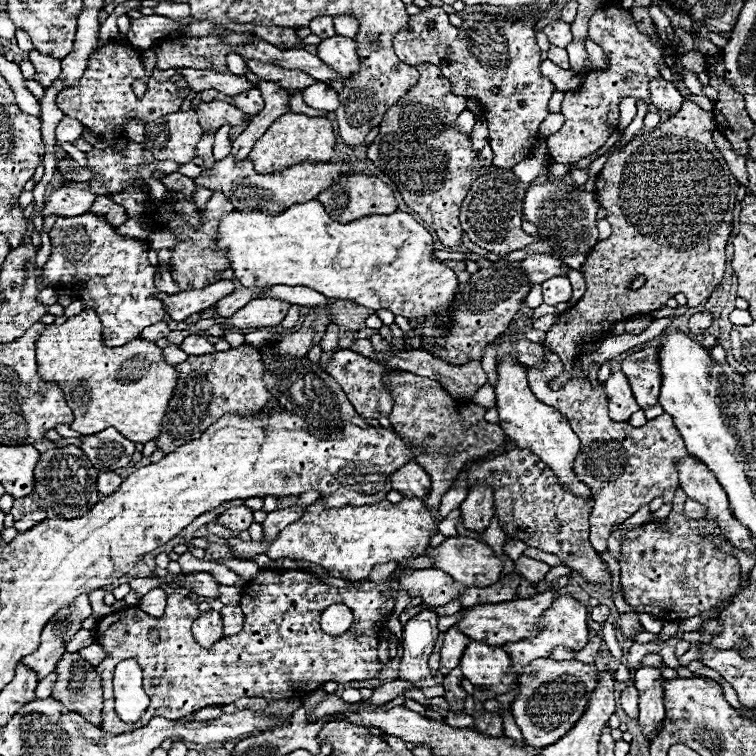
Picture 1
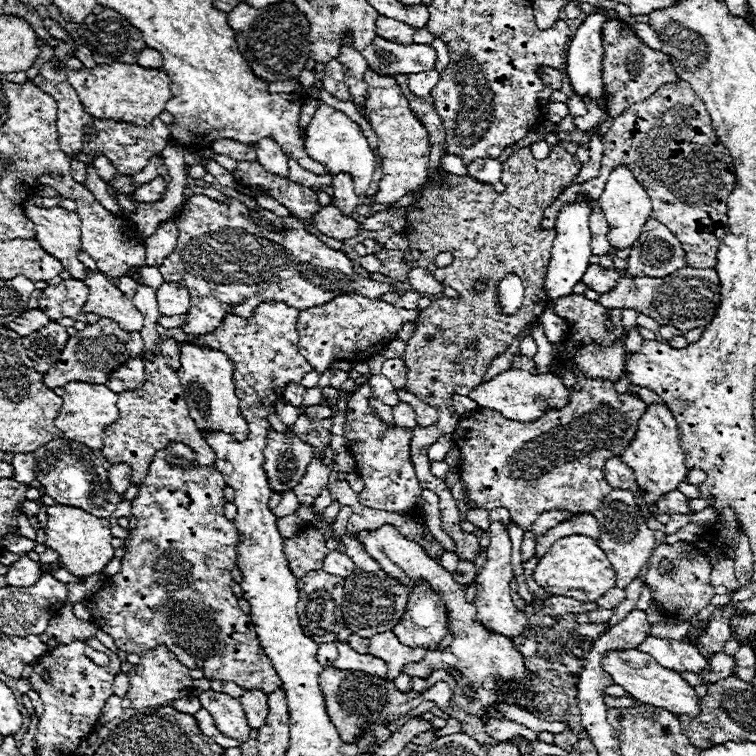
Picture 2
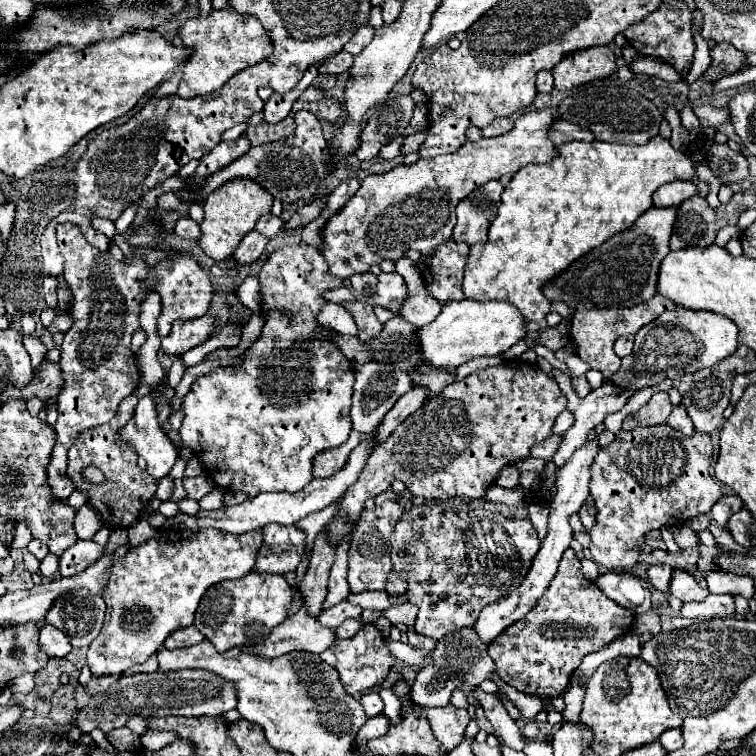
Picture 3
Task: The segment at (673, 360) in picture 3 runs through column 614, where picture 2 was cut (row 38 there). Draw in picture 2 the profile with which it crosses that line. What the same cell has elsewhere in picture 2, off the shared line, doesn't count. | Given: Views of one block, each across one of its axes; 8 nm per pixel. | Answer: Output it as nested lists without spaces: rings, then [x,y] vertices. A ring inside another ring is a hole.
[[[376,36],[370,46],[360,52],[368,68],[380,76],[398,76],[398,74],[416,74],[432,70],[436,64],[436,52],[428,44],[410,44],[402,46],[386,38]]]

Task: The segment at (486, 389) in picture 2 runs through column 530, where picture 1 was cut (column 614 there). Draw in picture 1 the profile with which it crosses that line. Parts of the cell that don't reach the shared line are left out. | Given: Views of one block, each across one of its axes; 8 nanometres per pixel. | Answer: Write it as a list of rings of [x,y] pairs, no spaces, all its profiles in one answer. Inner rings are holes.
[[[614,372],[606,382],[606,394],[608,394],[608,410],[610,418],[614,422],[628,422],[630,416],[638,410],[642,410],[628,386],[628,380],[624,378],[622,372]]]

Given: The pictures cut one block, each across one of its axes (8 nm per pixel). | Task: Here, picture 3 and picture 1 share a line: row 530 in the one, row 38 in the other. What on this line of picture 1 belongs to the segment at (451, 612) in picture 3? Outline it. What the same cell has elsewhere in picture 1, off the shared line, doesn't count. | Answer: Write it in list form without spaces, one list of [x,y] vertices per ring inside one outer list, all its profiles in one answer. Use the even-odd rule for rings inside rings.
[[[482,4],[474,12],[464,16],[460,28],[448,22],[448,14],[438,6],[426,6],[416,16],[410,16],[408,24],[394,34],[394,50],[398,58],[410,66],[420,62],[432,62],[440,66],[444,76],[450,80],[452,92],[474,98],[482,104],[486,112],[486,122],[490,130],[490,148],[494,150],[494,166],[512,168],[520,160],[528,158],[532,146],[538,142],[538,126],[548,116],[548,100],[554,94],[552,82],[540,72],[540,48],[536,44],[536,22],[540,12],[530,12],[522,18],[506,18],[496,12],[496,6]]]

